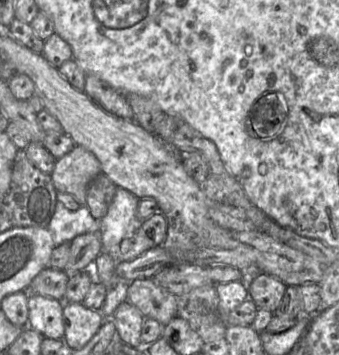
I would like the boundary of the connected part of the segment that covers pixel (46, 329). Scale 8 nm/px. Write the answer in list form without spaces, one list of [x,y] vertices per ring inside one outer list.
[[[29,294],[27,326],[45,338],[63,339],[63,305],[64,301]]]

